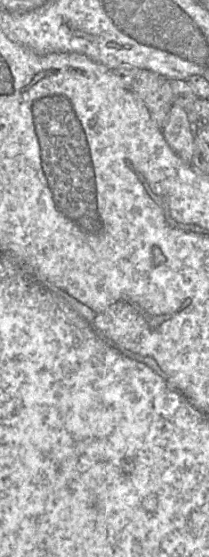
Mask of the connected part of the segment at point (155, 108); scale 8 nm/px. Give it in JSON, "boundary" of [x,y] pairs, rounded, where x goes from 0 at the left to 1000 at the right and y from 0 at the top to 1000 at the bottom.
{"boundary":[[[699,124],[656,126],[632,163],[699,189],[722,212],[775,232],[828,189],[813,144]]]}

